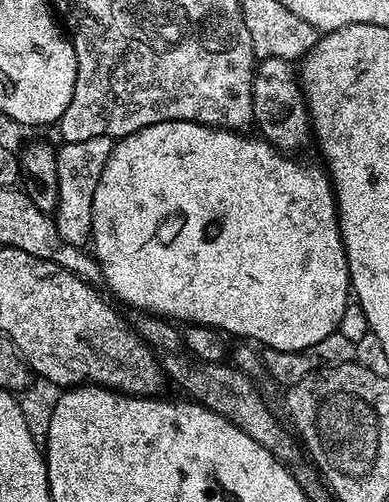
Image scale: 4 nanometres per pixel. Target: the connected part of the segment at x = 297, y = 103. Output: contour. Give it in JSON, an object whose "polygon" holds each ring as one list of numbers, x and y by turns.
{"polygon":[[264,59,254,68,254,116,260,121,267,144,273,145,279,152,285,153,295,161,305,160,306,150,312,147,312,124,308,118,306,102,296,82,296,75,290,72,291,67,284,59]]}

